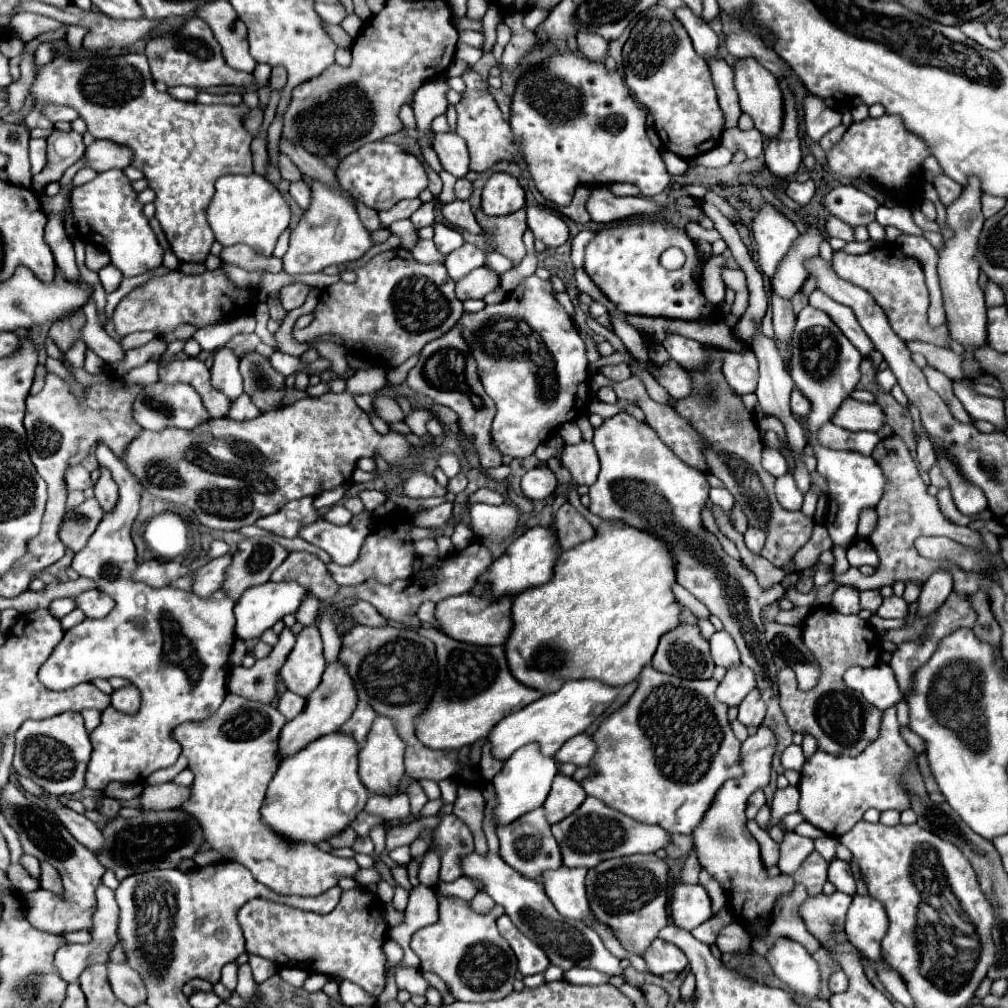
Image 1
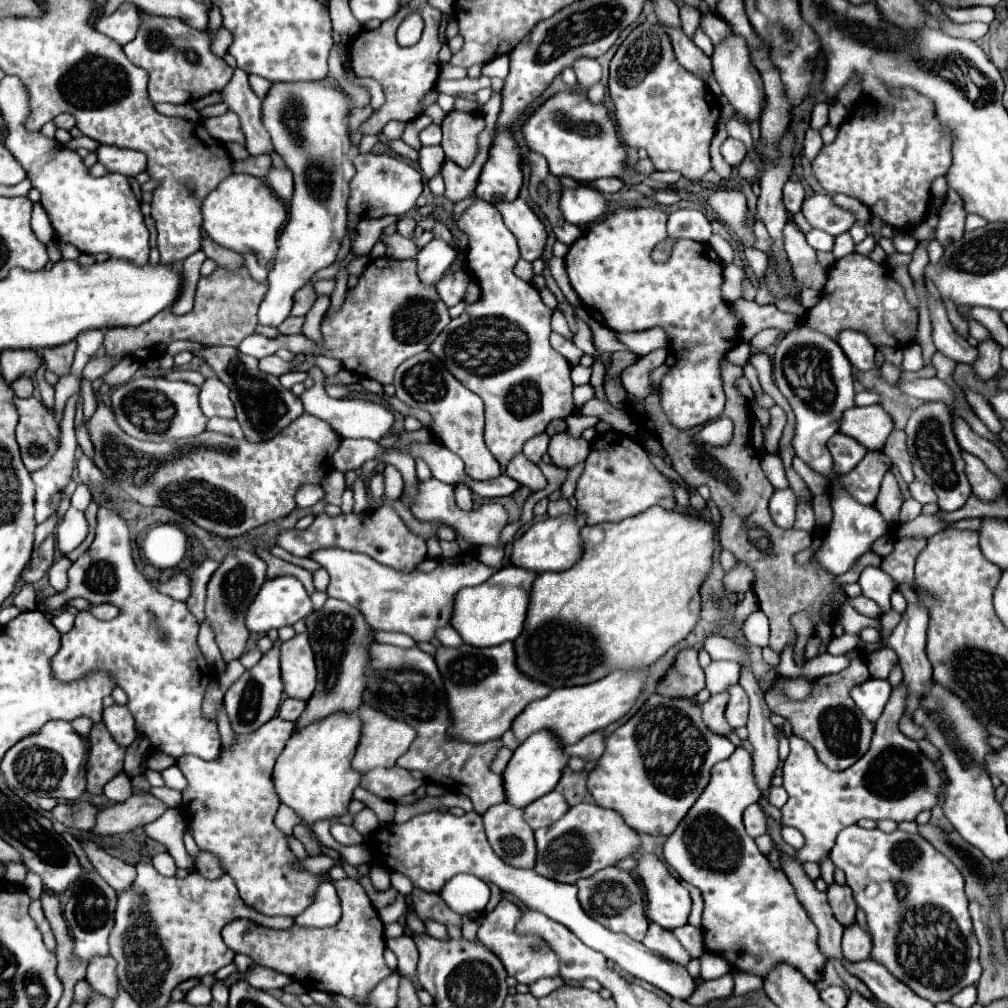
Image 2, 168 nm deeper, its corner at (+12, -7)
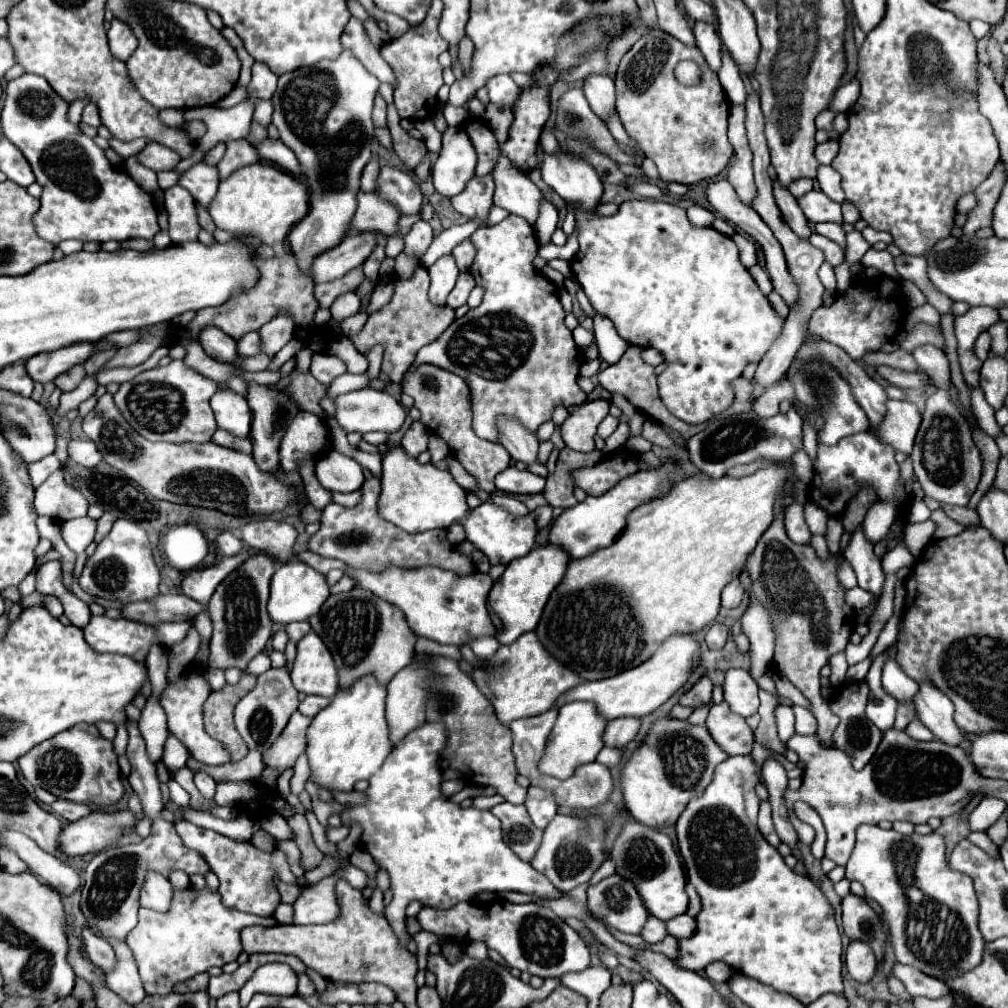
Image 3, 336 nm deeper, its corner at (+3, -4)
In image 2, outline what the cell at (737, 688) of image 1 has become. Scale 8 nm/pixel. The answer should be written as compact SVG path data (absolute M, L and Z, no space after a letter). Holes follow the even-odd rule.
M723 691L723 693L717 693L717 695L711 695L703 705L703 721L707 723L707 727L711 731L715 731L717 735L727 735L731 731L729 723L725 721L723 713L725 713L725 707L727 707L727 701L729 701L729 693Z

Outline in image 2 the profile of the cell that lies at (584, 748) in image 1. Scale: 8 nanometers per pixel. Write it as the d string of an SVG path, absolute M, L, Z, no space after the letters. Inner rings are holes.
M601 731L591 733L591 735L583 737L579 743L565 747L563 751L569 757L581 757L585 761L595 761L603 755L603 733Z

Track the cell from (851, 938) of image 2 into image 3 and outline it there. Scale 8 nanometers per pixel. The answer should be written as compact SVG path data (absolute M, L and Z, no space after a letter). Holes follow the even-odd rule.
M850 942L850 946L846 948L846 968L856 982L864 984L872 980L876 972L876 958L864 942Z

